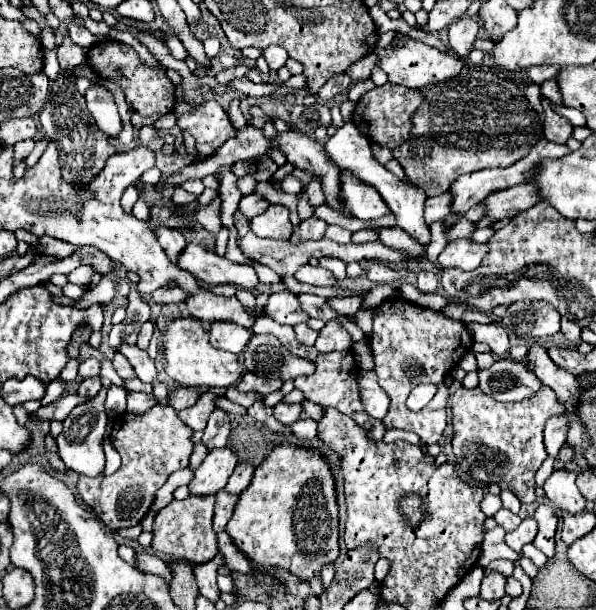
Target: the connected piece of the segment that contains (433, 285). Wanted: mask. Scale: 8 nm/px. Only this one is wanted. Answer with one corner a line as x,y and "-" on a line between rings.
420,271
420,273
418,273
416,287
418,287
422,293
434,293
434,291
438,289
438,275
432,273
432,271

